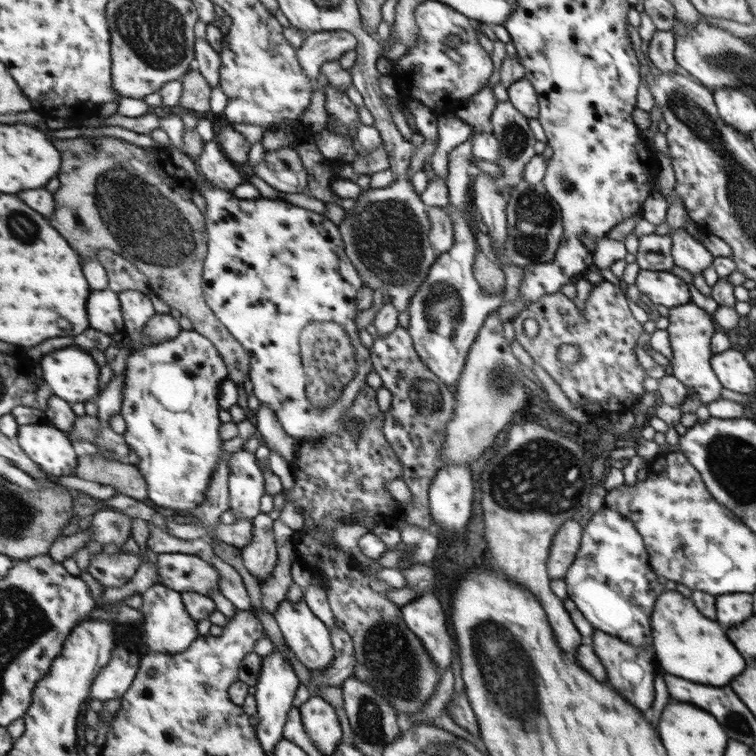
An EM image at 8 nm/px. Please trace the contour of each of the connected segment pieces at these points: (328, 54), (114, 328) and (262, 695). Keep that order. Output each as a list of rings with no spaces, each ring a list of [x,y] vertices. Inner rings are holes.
[[[346,30],[312,33],[297,48],[297,59],[305,75],[315,82],[319,66],[328,60],[338,60],[347,50],[357,50],[357,44],[356,37]]]
[[[110,288],[101,292],[93,292],[89,298],[89,318],[91,328],[112,335],[124,327],[119,294]]]
[[[277,649],[262,657],[260,668],[260,673],[254,684],[255,692],[252,695],[256,704],[254,716],[257,718],[257,725],[254,728],[257,740],[260,741],[261,748],[267,754],[273,752],[276,744],[283,738],[284,723],[292,709],[293,696],[300,682],[285,655]]]

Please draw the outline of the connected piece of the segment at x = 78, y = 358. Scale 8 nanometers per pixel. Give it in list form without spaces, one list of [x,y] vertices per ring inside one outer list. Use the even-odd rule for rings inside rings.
[[[63,348],[43,358],[44,379],[55,395],[70,403],[87,402],[99,391],[101,368],[79,348]]]

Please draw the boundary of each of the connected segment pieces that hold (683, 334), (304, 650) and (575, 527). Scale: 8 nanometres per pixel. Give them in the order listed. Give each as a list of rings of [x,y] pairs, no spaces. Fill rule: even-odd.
[[[690,300],[681,305],[668,309],[668,325],[665,332],[672,352],[670,359],[670,371],[672,376],[681,382],[687,390],[691,389],[698,393],[703,405],[719,399],[721,383],[715,378],[710,367],[712,355],[710,340],[717,327],[712,315],[697,307]]]
[[[303,596],[297,603],[288,602],[286,599],[279,602],[277,609],[272,614],[283,635],[287,649],[296,656],[297,660],[311,671],[323,670],[332,659],[333,649],[330,642],[330,633],[323,622],[313,615]]]
[[[567,520],[555,531],[548,548],[548,576],[553,579],[563,579],[567,574],[569,564],[577,552],[582,528],[577,520]]]

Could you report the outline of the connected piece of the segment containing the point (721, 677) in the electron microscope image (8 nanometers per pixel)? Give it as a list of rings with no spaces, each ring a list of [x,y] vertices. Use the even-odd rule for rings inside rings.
[[[675,590],[663,592],[656,600],[653,612],[653,648],[657,652],[657,662],[661,668],[665,668],[673,676],[681,676],[685,680],[693,680],[697,684],[709,684],[709,686],[723,686],[731,682],[741,670],[743,670],[743,658],[735,650],[735,646],[727,640],[723,630],[717,626],[717,622],[701,616],[689,598],[683,598]]]

